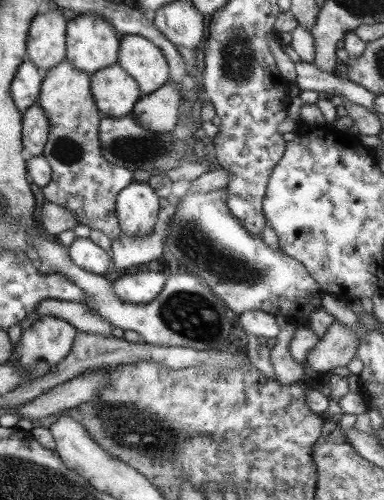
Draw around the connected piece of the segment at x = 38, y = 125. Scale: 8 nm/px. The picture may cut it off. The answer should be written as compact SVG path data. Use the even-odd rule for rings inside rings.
M35 102L33 106L27 108L21 114L22 130L21 130L21 144L22 157L25 160L41 154L41 148L45 146L48 137L48 125L44 120L43 110L39 104Z

